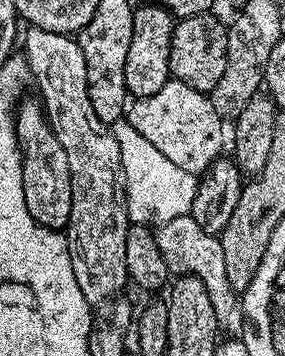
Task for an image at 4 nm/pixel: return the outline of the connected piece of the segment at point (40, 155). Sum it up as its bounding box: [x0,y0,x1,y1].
[17,107,73,230]

